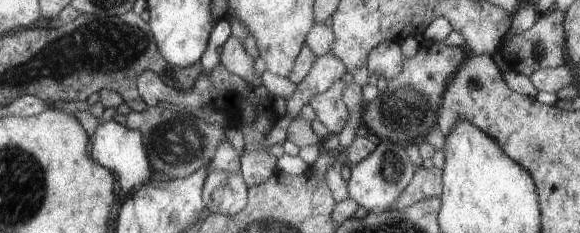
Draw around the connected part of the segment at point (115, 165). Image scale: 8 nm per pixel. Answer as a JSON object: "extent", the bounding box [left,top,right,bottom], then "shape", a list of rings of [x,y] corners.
{"extent":[91,122,155,192],"shape":[[[105,122],[97,126],[91,154],[93,154],[93,160],[97,160],[97,164],[101,164],[111,172],[117,172],[117,184],[123,188],[123,192],[145,186],[147,182],[151,182],[149,176],[155,172],[147,158],[147,150],[143,146],[143,136],[139,134],[139,130],[129,130],[127,126],[121,126],[117,122]]]}

